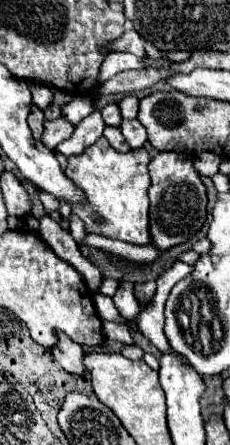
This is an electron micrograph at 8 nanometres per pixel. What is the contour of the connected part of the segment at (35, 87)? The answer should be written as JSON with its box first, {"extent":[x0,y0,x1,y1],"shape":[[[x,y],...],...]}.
{"extent":[29,83,53,109],"shape":[[[29,83],[29,89],[31,89],[31,95],[33,95],[33,103],[39,107],[39,109],[47,109],[49,103],[51,103],[51,97],[53,97],[53,87],[51,85],[45,85],[45,83]]]}

